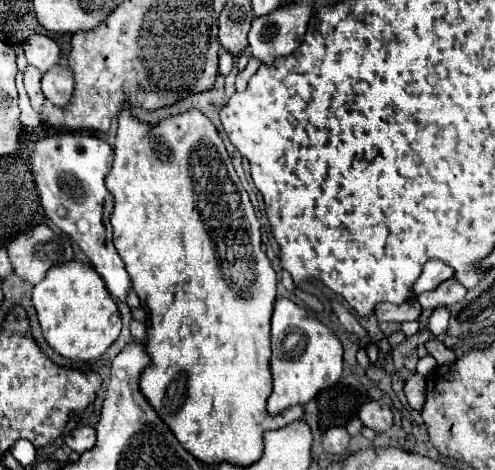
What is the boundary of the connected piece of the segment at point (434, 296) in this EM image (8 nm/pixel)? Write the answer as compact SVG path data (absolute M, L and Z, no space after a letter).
M447 279L437 289L421 293L417 297L417 301L421 303L421 309L435 309L441 305L447 307L447 305L459 303L465 297L465 293L467 293L467 289L461 283L457 283L455 279Z

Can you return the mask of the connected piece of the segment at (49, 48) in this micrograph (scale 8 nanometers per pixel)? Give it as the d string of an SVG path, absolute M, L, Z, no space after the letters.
M31 35L23 45L23 51L27 53L29 65L37 67L41 73L49 71L59 63L59 47L47 35Z

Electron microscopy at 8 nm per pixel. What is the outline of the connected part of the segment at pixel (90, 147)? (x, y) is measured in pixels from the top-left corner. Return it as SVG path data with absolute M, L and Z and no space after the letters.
M77 133L45 137L37 141L31 155L31 169L47 217L81 247L97 273L103 277L107 291L117 301L127 303L131 279L117 249L113 247L113 231L109 223L113 211L113 195L105 187L105 175L109 173L111 163L113 149L107 141L99 137L79 137Z

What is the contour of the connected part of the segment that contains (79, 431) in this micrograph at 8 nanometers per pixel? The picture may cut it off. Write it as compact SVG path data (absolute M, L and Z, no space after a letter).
M77 427L73 429L67 437L65 437L65 443L77 451L77 453L83 453L83 451L89 451L93 445L95 445L95 429L91 427Z

